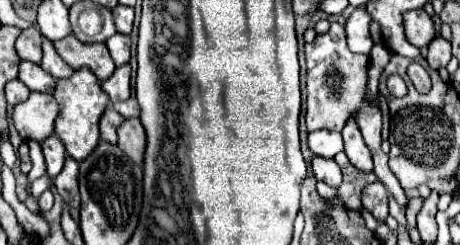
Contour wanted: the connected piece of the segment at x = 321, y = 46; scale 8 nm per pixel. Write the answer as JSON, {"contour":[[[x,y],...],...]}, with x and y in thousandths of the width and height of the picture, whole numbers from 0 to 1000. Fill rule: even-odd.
{"contour":[[[720,90],[715,131],[693,139],[676,180],[663,180],[663,237],[667,237],[667,465],[663,506],[672,539],[698,531],[702,506],[711,531],[741,539],[754,490],[776,490],[776,514],[807,612],[811,702],[841,759],[843,784],[859,800],[859,816],[880,841],[885,800],[867,759],[863,727],[841,678],[841,629],[828,612],[828,433],[824,408],[798,408],[798,286],[802,237],[793,220],[767,220],[750,171],[750,114],[733,90]],[[702,351],[711,351],[711,400],[702,408]]]}

